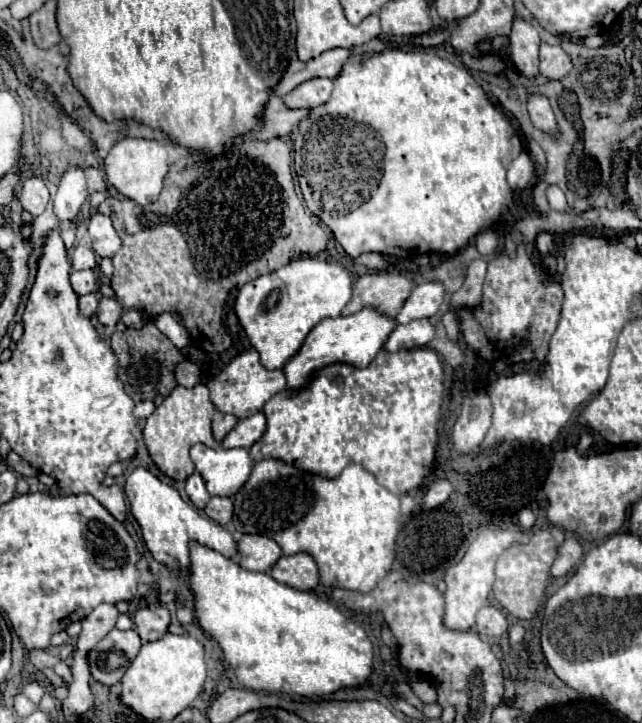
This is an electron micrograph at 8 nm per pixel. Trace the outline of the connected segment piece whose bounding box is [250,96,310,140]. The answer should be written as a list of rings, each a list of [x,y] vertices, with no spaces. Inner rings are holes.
[[[272,96],[262,114],[262,130],[258,134],[250,134],[252,140],[268,140],[268,138],[286,138],[300,124],[300,120],[308,118],[310,110],[292,110],[284,106],[280,96]]]

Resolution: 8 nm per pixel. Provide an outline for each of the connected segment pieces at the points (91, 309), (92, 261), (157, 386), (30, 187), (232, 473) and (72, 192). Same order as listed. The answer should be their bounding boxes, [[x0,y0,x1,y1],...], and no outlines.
[[78,292,98,318],[72,246,98,270],[112,330,176,400],[20,176,50,216],[190,444,254,496],[54,168,88,220]]

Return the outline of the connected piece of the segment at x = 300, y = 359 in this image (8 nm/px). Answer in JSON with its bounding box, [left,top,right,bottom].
[282,308,396,390]

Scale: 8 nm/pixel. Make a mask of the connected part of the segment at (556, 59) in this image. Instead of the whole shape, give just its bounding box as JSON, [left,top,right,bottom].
[540,46,572,80]

